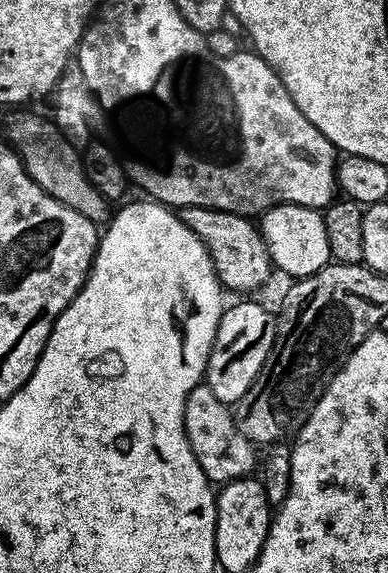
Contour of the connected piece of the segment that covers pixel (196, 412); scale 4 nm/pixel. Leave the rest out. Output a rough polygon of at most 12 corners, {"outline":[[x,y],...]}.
{"outline":[[200,385],[185,433],[212,484],[256,470],[256,444],[232,408]]}

